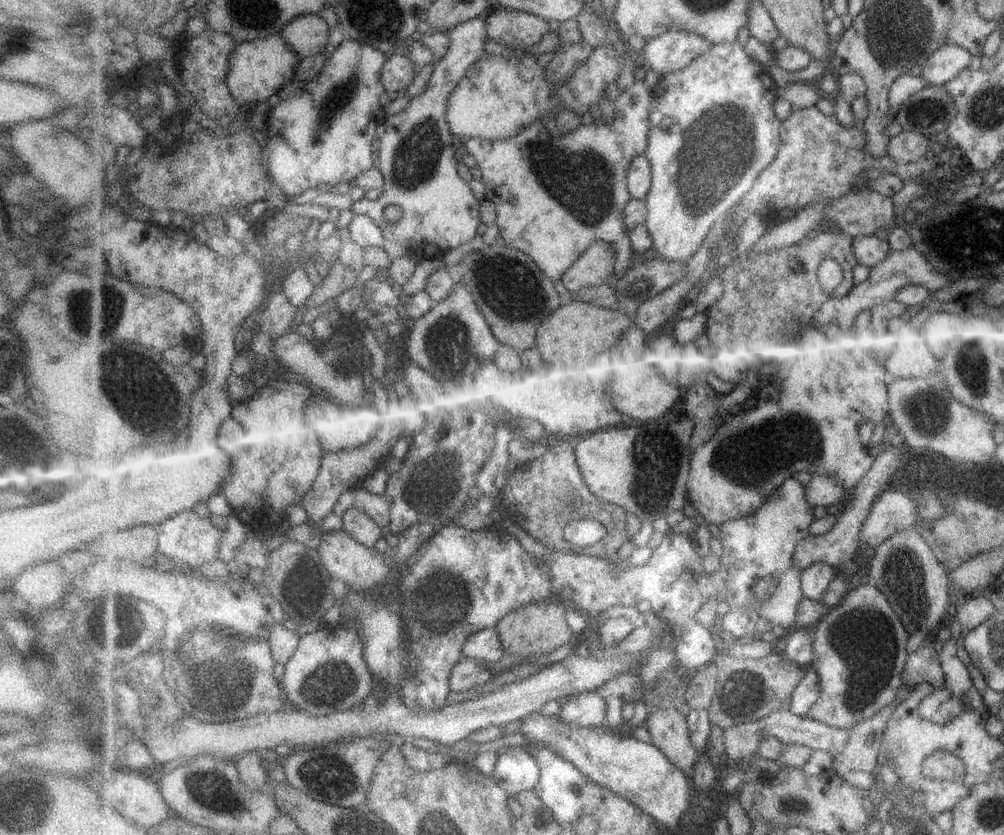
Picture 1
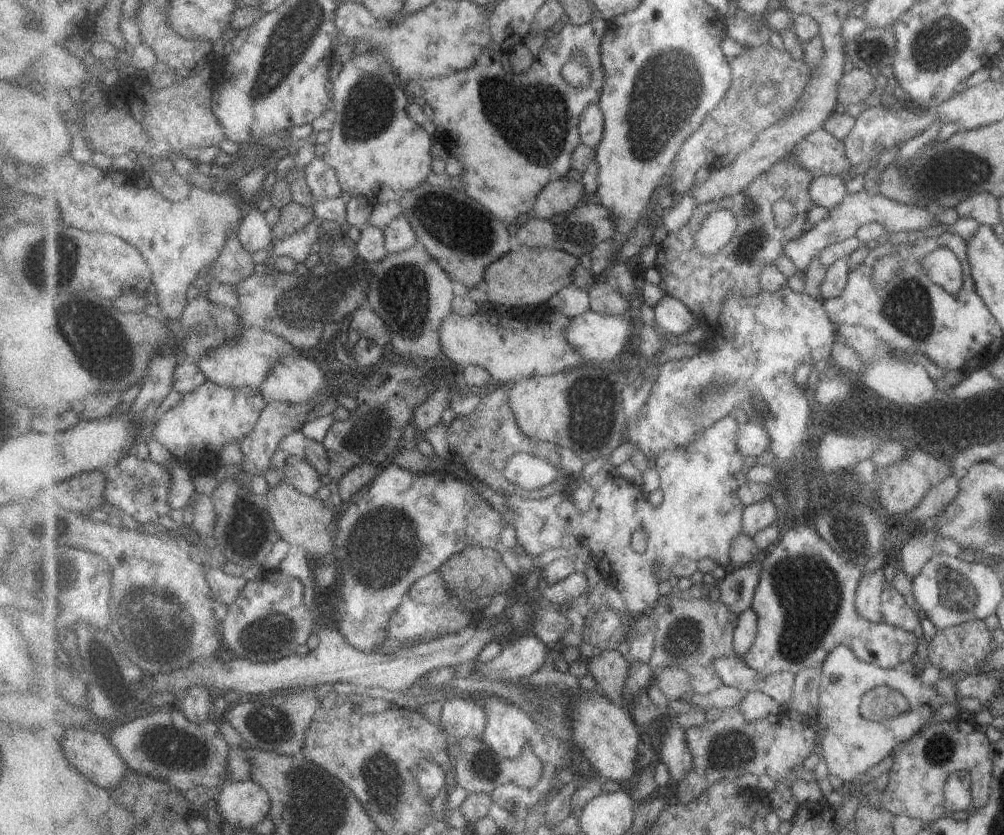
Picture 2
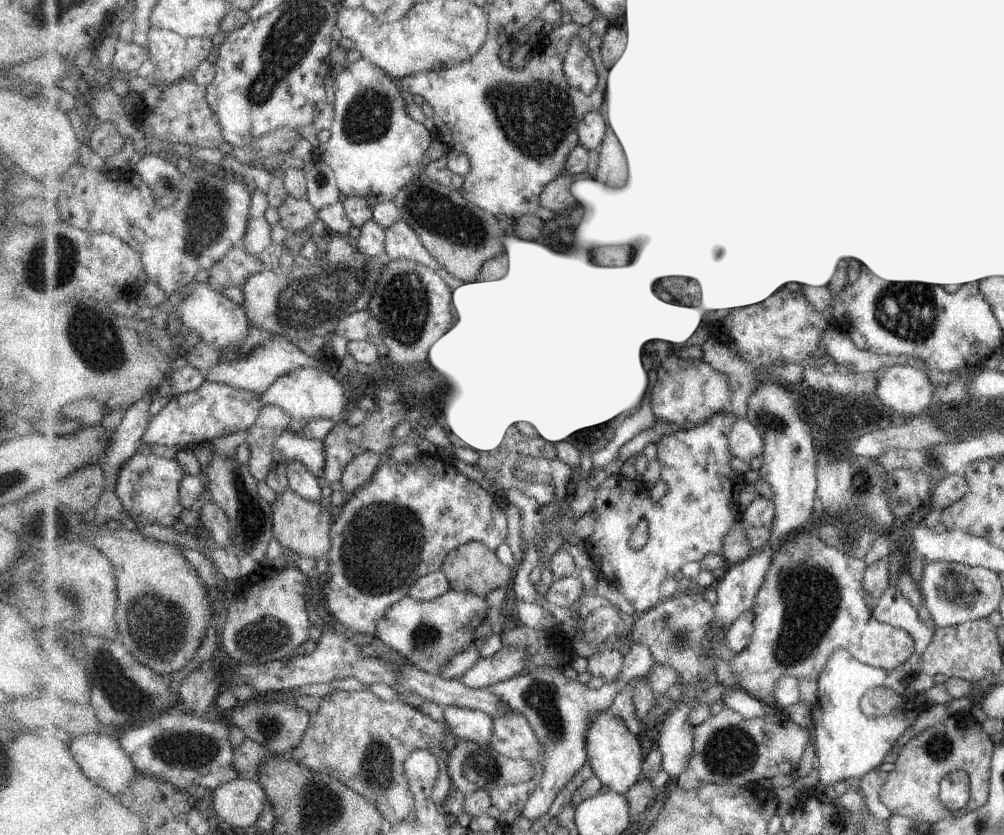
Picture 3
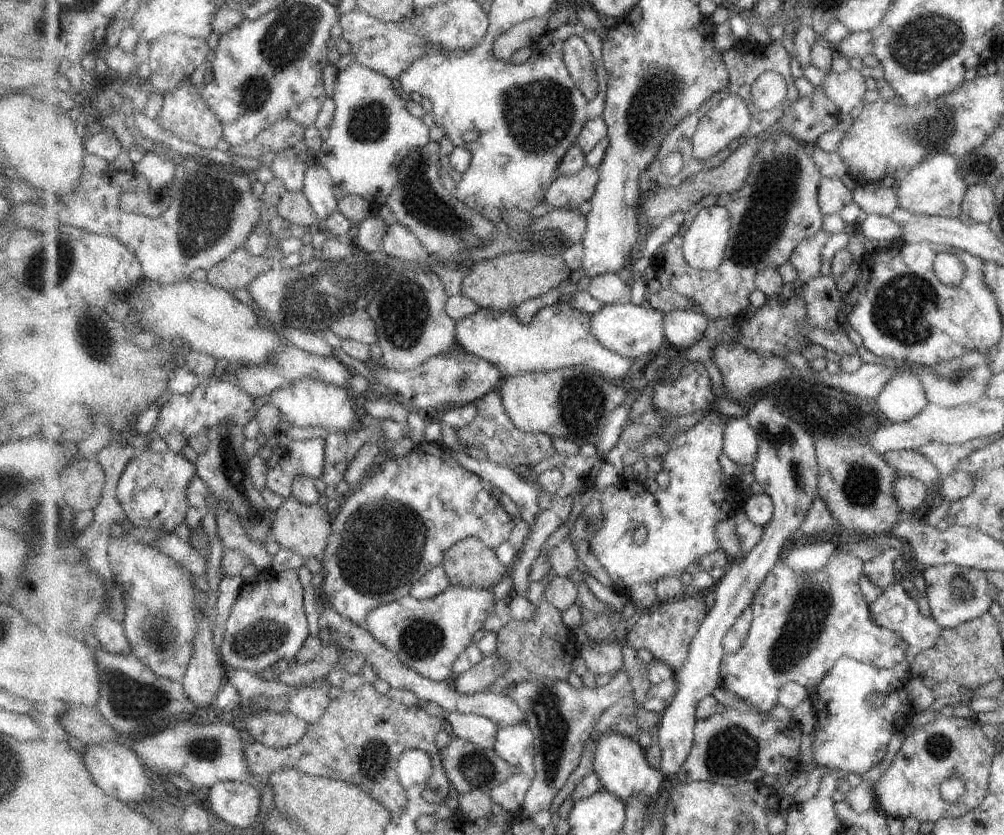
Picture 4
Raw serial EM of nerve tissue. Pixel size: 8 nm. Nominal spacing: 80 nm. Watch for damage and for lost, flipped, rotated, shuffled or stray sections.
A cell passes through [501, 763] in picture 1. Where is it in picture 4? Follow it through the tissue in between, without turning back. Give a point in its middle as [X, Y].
[478, 729]

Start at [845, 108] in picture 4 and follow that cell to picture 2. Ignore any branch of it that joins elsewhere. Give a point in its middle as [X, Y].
[857, 85]

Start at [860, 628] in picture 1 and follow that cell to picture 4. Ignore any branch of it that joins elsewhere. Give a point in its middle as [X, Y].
[804, 622]

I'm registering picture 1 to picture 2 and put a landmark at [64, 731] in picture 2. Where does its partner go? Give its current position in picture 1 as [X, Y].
[121, 781]

